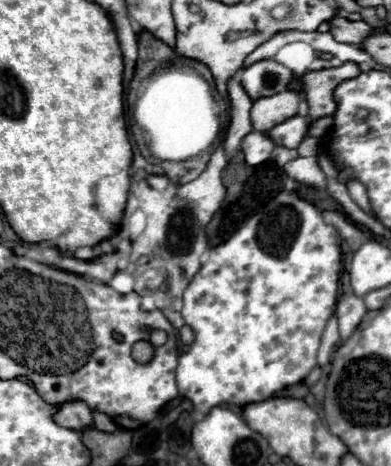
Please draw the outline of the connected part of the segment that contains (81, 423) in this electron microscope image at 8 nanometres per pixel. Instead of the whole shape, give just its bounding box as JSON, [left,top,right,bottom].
[53,400,93,430]

